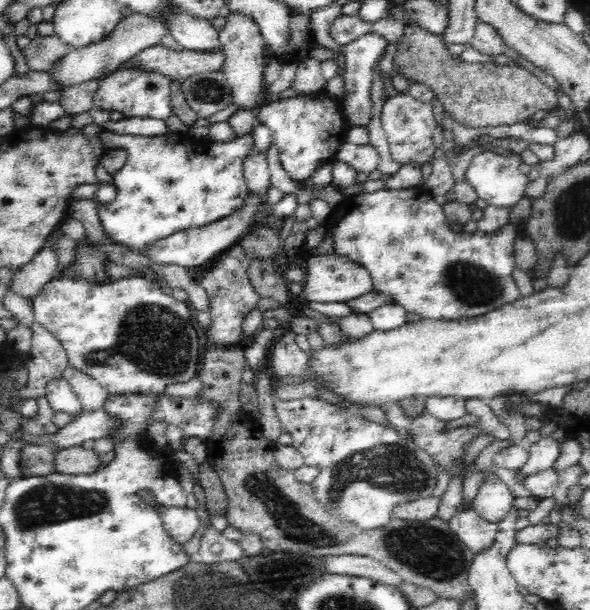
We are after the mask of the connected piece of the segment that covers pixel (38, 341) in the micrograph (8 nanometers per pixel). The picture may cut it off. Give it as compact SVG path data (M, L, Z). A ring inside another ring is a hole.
M36 321L31 323L31 329L33 335L27 358L28 381L17 393L21 400L45 396L47 383L62 377L68 366L65 348L57 338Z

